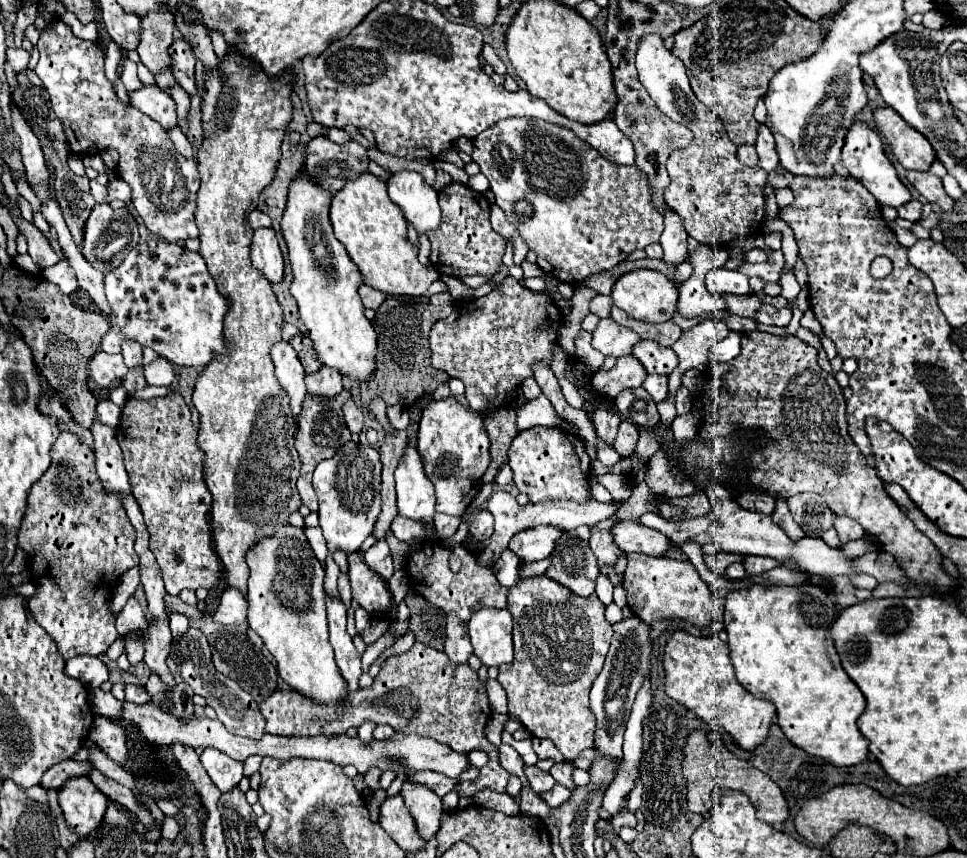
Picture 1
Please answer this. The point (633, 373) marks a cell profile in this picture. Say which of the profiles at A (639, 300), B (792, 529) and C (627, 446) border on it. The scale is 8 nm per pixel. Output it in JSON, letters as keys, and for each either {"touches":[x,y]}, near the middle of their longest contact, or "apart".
{"A":"apart","B":"apart","C":"apart"}

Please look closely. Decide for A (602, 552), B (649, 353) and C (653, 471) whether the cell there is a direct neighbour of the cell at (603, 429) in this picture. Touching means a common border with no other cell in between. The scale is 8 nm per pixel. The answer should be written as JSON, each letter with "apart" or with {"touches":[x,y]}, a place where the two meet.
{"A":"apart","B":"apart","C":"apart"}

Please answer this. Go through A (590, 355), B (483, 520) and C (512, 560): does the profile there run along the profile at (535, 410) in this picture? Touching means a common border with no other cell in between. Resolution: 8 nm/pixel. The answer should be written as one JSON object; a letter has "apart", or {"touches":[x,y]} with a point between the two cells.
{"A":"apart","B":"apart","C":"apart"}

